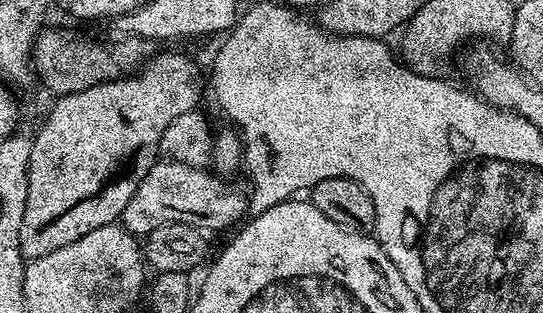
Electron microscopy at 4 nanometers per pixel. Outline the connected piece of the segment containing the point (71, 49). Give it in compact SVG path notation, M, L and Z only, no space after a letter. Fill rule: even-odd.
M47 27L39 32L34 41L34 71L39 81L43 80L54 91L55 97L76 94L88 90L88 86L103 84L109 80L121 80L133 73L151 55L149 40L125 38L119 44L105 44L102 40L89 40L86 36L73 36L58 28Z

